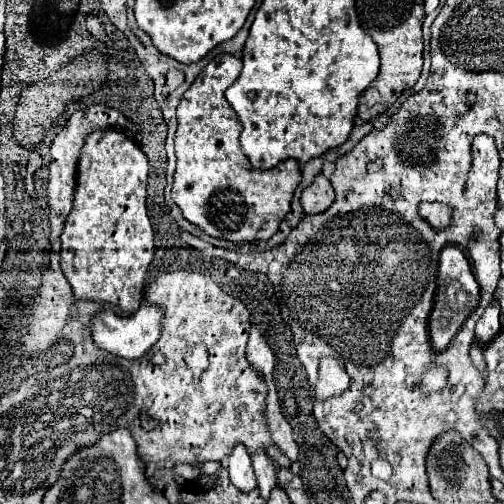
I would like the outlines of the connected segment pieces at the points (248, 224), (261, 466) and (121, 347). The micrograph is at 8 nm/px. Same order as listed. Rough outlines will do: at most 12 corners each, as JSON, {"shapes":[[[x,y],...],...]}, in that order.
{"shapes":[[[219,54],[177,106],[175,204],[235,244],[269,240],[301,182],[257,170]],[[263,450],[253,458],[257,488],[267,500],[277,486],[277,466]],[[109,308],[89,320],[93,344],[137,360],[159,340],[163,310],[127,318]]]}

